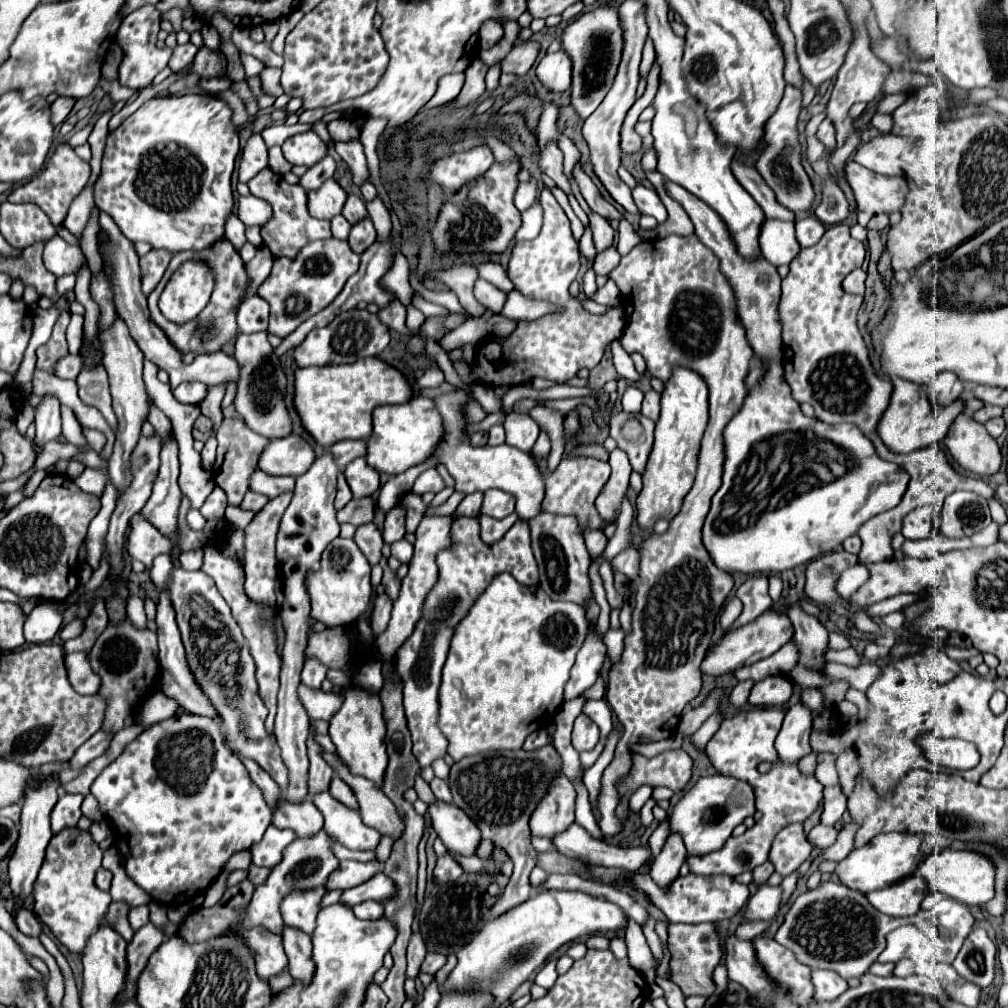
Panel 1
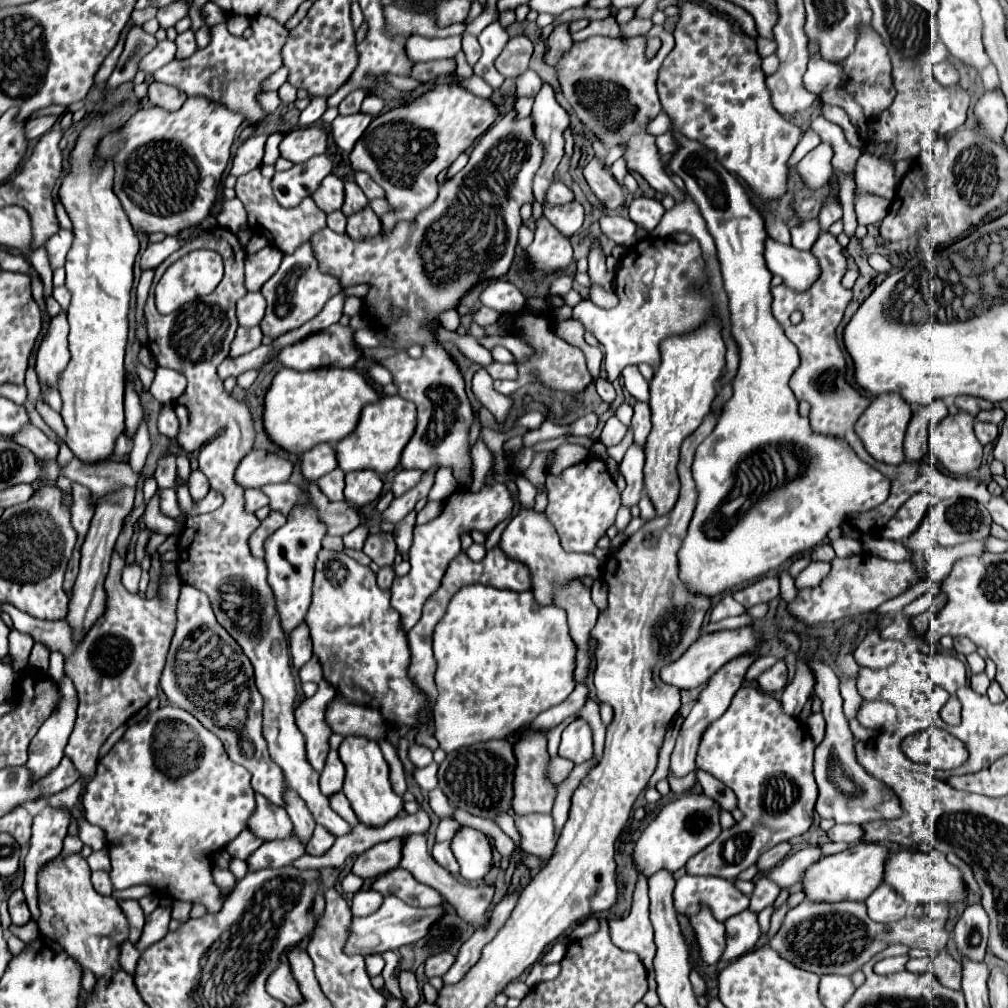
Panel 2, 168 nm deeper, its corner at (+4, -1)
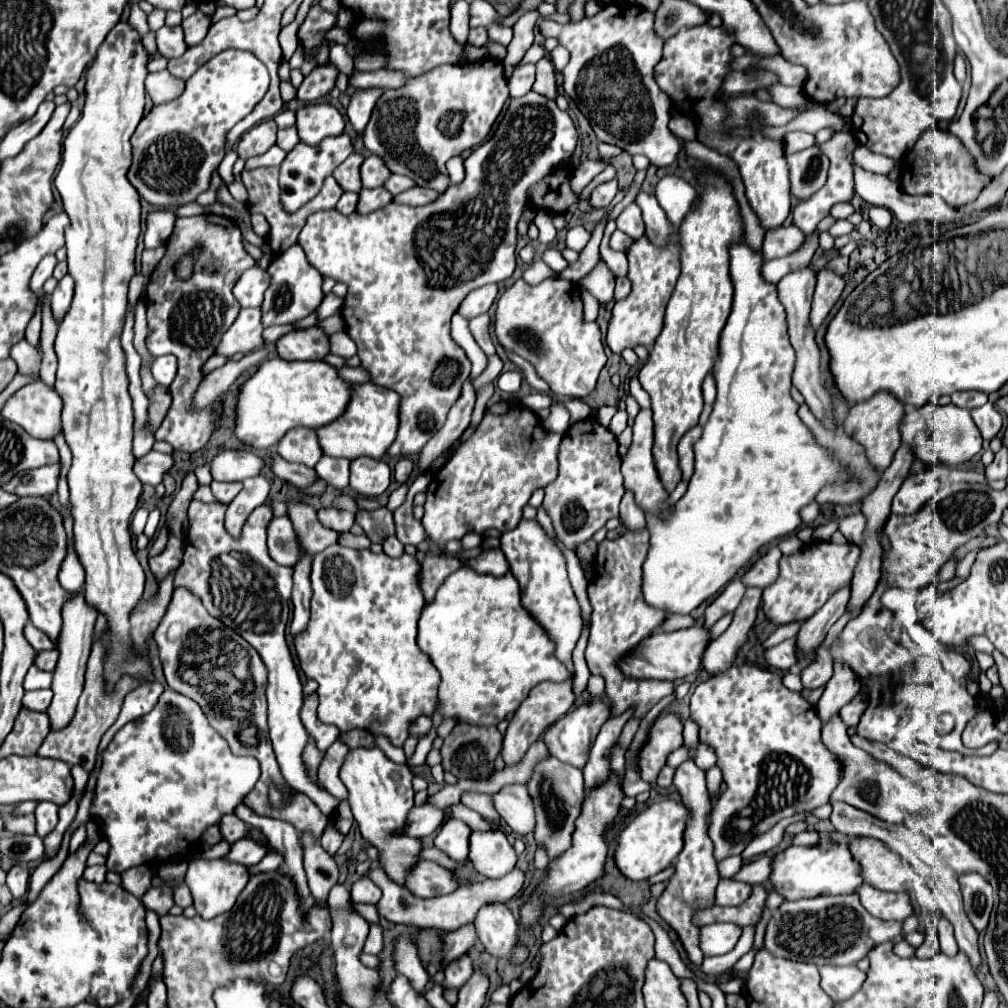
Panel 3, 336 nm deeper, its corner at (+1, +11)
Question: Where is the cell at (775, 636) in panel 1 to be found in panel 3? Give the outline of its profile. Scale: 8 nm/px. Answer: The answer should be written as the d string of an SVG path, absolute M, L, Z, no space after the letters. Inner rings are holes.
M702 625L672 631L672 633L658 631L658 633L650 635L650 639L644 639L644 643L640 643L638 649L634 649L626 657L626 661L620 663L620 667L626 675L630 673L634 679L668 679L668 681L684 679L684 677L700 671L702 655L706 653L710 643L712 643L712 633L710 633L710 629L706 629Z

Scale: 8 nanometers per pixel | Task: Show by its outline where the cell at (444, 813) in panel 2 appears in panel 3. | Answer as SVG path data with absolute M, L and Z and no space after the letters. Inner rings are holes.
M460 803L450 807L450 813L452 813L452 817L464 821L470 829L490 829L490 823L486 819L482 819L476 811L472 811L468 807L462 807Z

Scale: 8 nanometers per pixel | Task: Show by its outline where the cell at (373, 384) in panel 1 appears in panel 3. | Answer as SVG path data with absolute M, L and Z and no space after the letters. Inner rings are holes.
M280 357L264 361L258 371L240 387L236 405L236 437L264 451L280 443L294 427L318 429L338 419L352 397L354 385L338 375L338 369L326 361L286 361Z

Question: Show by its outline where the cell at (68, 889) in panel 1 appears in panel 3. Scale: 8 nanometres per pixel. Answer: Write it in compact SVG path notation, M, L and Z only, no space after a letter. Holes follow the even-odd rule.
M82 877L82 879L78 879L78 895L80 895L80 905L82 905L80 907L82 917L88 919L90 927L94 931L98 931L100 941L106 945L106 961L102 961L102 965L100 965L102 975L100 977L96 975L92 979L90 997L94 997L100 1007L108 1007L128 995L132 979L134 979L142 959L148 953L146 935L140 935L140 925L146 925L144 923L146 909L138 897L128 893L124 887L112 885L108 881L92 883ZM140 939L144 939L144 945L140 945Z

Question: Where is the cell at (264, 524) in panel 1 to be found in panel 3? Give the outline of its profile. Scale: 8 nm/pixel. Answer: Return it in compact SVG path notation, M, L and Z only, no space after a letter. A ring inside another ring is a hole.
M286 515L272 517L268 525L268 553L280 565L294 567L298 561L298 551L294 551L294 529Z

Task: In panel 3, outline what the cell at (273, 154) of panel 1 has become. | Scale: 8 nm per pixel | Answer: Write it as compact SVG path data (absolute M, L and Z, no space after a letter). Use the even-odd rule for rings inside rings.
M286 109L286 111L280 111L278 115L274 115L274 121L278 125L278 129L288 129L288 127L294 127L296 123L296 113Z

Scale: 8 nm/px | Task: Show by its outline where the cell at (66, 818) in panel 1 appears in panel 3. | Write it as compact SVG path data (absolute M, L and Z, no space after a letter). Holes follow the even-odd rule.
M40 801L36 807L36 835L46 837L54 831L58 823L58 805L50 801Z

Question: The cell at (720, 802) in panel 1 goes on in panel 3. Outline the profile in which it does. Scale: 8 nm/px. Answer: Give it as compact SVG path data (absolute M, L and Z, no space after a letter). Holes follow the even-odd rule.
M664 799L660 803L650 805L622 831L614 853L618 869L628 879L640 881L672 865L684 847L684 831L688 827L688 821L690 821L690 811L678 799Z

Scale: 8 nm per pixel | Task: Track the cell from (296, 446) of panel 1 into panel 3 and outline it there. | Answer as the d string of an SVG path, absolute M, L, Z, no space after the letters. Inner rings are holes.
M230 449L218 453L212 463L212 477L218 481L244 481L248 477L258 477L266 461L246 449Z

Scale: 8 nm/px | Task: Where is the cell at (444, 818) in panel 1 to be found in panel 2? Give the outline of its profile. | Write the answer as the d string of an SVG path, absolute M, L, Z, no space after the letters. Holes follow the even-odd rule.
M463 827L455 835L451 849L461 865L461 877L467 881L483 879L493 867L493 849L489 837L473 827Z

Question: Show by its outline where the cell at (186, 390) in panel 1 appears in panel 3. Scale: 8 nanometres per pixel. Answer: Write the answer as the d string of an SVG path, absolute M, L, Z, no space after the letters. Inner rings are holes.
M174 355L156 357L156 361L152 363L152 375L154 375L158 385L170 387L170 383L176 377L176 359L174 359Z

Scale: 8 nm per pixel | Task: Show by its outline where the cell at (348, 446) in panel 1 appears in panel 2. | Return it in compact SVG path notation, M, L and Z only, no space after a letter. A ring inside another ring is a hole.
M319 443L299 457L301 475L307 481L317 481L321 475L337 469L335 449L331 443Z

